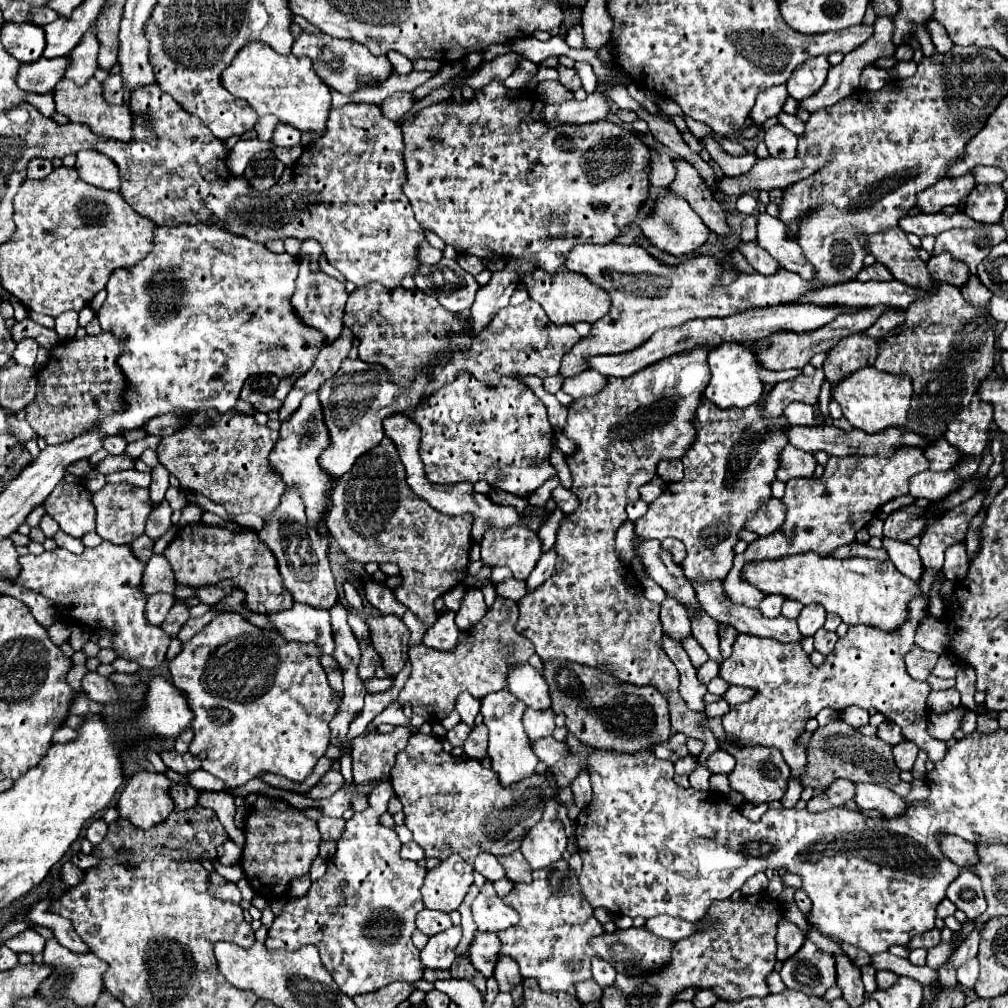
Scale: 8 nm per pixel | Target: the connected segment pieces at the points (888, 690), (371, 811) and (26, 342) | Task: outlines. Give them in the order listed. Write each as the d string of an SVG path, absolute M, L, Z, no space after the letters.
M976 493L972 499L968 499L966 503L950 509L944 513L944 519L940 519L940 523L932 523L932 527L928 527L928 531L922 531L922 543L918 547L920 559L924 563L924 575L918 581L920 587L920 595L912 599L912 603L908 603L908 623L904 623L904 627L900 627L900 631L876 631L876 627L850 627L848 633L844 637L838 639L834 651L826 657L826 661L820 667L814 667L808 659L808 653L802 651L800 643L780 643L776 639L764 639L764 637L754 637L754 635L744 635L740 633L736 637L734 643L734 651L732 657L726 659L720 667L720 677L724 681L728 681L730 685L746 685L746 687L754 687L758 693L754 695L754 699L750 699L748 703L742 705L732 705L730 711L722 717L722 725L726 729L726 733L734 733L736 737L744 739L742 743L746 743L746 747L752 745L770 745L782 751L786 763L792 769L790 775L790 785L784 793L784 797L780 799L782 807L794 807L800 799L802 793L802 783L800 783L800 775L804 775L806 771L806 747L798 745L796 739L804 733L806 729L806 721L816 717L822 709L830 707L836 711L844 711L846 707L862 707L862 709L870 709L876 707L886 719L894 721L900 729L904 739L916 743L930 761L936 763L944 758L947 751L947 744L934 737L928 735L926 731L926 723L928 723L928 711L926 711L926 697L930 693L930 687L926 681L914 681L904 665L904 655L910 651L910 647L914 645L914 633L924 617L924 607L928 607L930 603L930 589L932 583L938 579L942 565L944 565L944 551L948 547L952 547L952 543L964 543L968 527L970 527L970 519L982 509L982 503L986 499L986 493Z
M388 781L380 783L374 793L368 797L370 807L362 813L356 813L346 821L346 829L336 843L336 853L328 859L328 871L322 879L314 881L312 887L302 897L292 897L284 909L274 917L274 923L268 929L266 947L270 951L284 949L294 951L296 945L304 947L308 943L320 949L322 965L328 969L332 979L338 983L344 995L372 993L392 981L420 981L424 965L420 963L420 951L412 945L412 933L416 929L416 915L424 909L420 887L426 877L426 869L414 861L400 857L400 841L394 829L386 829L378 823L380 815L386 813L388 801L392 797L392 785Z
M22 339L16 347L16 351L12 353L12 359L18 365L26 365L26 367L34 367L36 363L36 351L38 351L38 343L34 339Z

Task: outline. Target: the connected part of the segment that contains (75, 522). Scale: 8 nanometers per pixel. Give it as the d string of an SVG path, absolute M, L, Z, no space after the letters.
M60 481L56 485L56 489L50 493L50 497L44 501L44 509L46 513L58 521L60 529L76 539L82 539L88 531L94 531L96 523L94 523L94 517L96 517L96 509L92 505L92 493L86 489L86 485L82 481L78 483L66 483L66 481Z

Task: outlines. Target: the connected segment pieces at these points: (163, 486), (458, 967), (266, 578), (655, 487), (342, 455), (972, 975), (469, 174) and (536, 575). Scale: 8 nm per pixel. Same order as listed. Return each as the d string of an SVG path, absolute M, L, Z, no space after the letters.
M158 465L152 469L152 485L150 485L150 499L152 499L152 505L156 507L162 499L164 499L164 493L166 489L170 487L170 473L164 465Z
M468 953L460 955L460 957L454 961L450 973L452 973L452 977L458 977L458 979L470 979L476 987L480 987L480 993L482 993L482 995L486 993L486 979L472 967L472 963L468 961Z
M190 523L178 531L164 555L166 559L170 555L170 565L176 575L176 583L180 585L198 589L224 579L234 581L236 587L246 593L244 609L248 609L250 613L270 615L272 611L284 611L294 603L290 591L280 579L276 557L264 543L260 543L258 533L252 529L230 531L226 527Z
M656 477L656 479L652 479L650 483L646 483L646 485L640 489L642 501L646 501L646 503L652 503L654 499L658 499L658 497L660 497L660 493L662 493L662 483L660 483L660 479L658 479L658 477Z
M346 359L338 373L324 381L318 397L324 411L324 423L330 433L330 445L320 455L320 467L328 473L332 483L336 483L336 479L340 479L340 475L344 475L364 451L370 451L384 439L384 417L392 413L412 413L416 409L420 393L426 385L426 375L420 375L414 385L402 393L402 389L388 379L388 371L384 367L368 365L360 359Z
M974 957L968 963L964 963L964 967L958 969L958 983L966 989L972 989L976 979L978 979L978 959Z
M500 81L488 83L482 91L476 91L474 101L464 101L460 105L452 101L434 103L426 109L422 109L416 117L406 121L402 125L404 133L404 165L406 165L406 183L404 195L410 199L416 221L424 227L434 231L446 245L452 245L458 255L474 255L484 261L490 259L514 259L514 257L526 257L534 259L540 269L548 273L556 273L564 269L564 261L568 251L578 243L610 243L614 237L620 235L620 231L638 215L646 191L648 191L648 153L650 149L642 143L640 135L636 135L630 129L624 129L620 125L608 123L608 121L596 121L588 123L584 127L578 125L558 125L548 129L542 119L542 99L536 91L508 91Z
M556 549L544 553L538 561L538 565L534 567L534 571L530 573L530 577L526 579L526 589L528 593L534 591L536 587L540 587L552 573L554 573L554 563L556 563Z

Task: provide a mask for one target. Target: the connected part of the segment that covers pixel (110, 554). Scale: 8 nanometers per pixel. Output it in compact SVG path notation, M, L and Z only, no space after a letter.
M104 541L94 549L86 549L82 555L56 549L44 555L20 557L20 565L22 571L14 583L42 593L66 621L82 621L90 629L110 629L118 657L136 661L146 669L158 667L166 659L170 637L144 617L146 595L140 581L144 565L132 555L128 545Z

